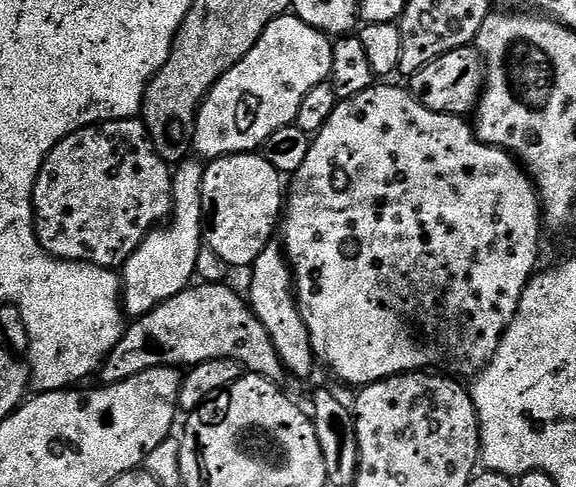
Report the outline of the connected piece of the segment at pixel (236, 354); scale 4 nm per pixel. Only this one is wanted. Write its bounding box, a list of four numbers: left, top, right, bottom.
[98,284,282,385]

